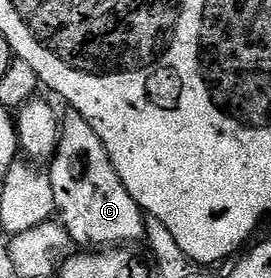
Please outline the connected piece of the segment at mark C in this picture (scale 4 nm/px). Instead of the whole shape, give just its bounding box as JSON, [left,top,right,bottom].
[48,109,147,248]

